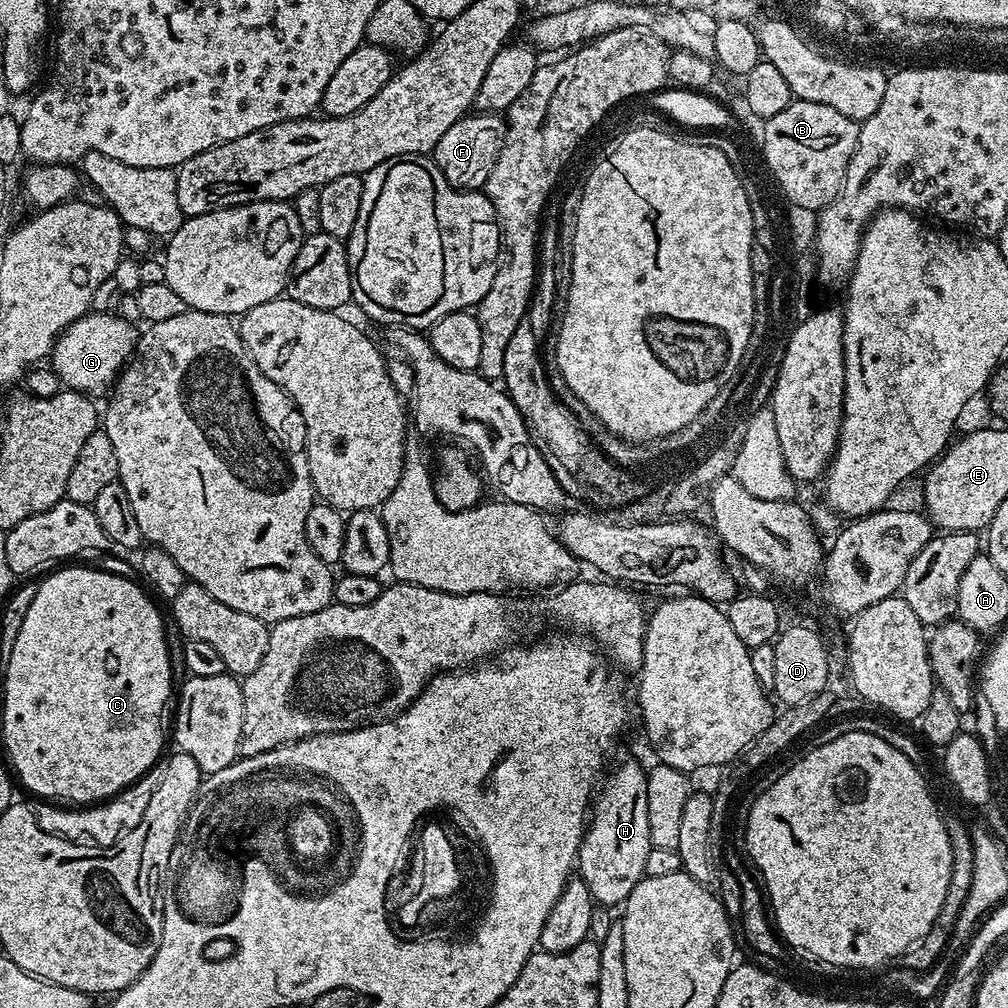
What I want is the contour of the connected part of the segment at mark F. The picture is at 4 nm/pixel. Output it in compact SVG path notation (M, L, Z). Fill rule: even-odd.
M469 114L454 122L454 126L438 138L438 146L430 154L446 182L461 190L483 189L486 178L490 178L490 170L494 170L494 162L498 162L505 127L505 117L500 114Z

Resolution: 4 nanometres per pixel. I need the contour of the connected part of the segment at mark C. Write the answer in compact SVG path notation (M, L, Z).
M64 566L56 570L61 572L53 571L48 574L53 576L45 575L43 577L45 580L36 584L34 602L30 602L30 610L26 610L26 618L22 618L22 630L18 630L18 638L14 638L10 662L7 668L3 669L4 748L12 759L11 771L18 777L19 783L21 780L30 791L44 796L40 798L55 798L60 802L75 802L84 806L89 802L103 802L115 796L123 788L140 779L161 759L160 747L164 744L164 707L167 706L168 699L169 704L173 699L174 681L166 620L165 617L164 620L160 617L160 612L156 609L157 601L151 595L148 597L134 581L127 580L124 576L115 576L112 572L99 572L96 568L68 567L72 566Z

